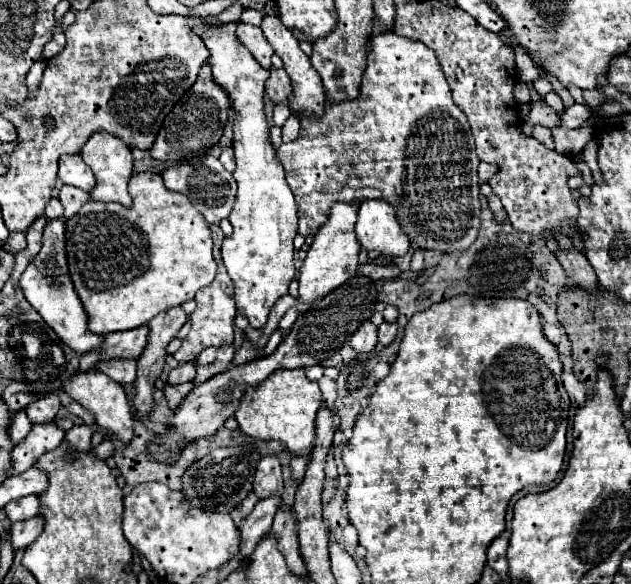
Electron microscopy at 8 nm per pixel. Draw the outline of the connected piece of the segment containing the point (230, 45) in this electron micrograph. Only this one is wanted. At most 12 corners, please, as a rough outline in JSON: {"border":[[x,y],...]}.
{"border":[[234,25],[200,29],[236,109],[234,301],[262,329],[296,269],[298,207]]}

